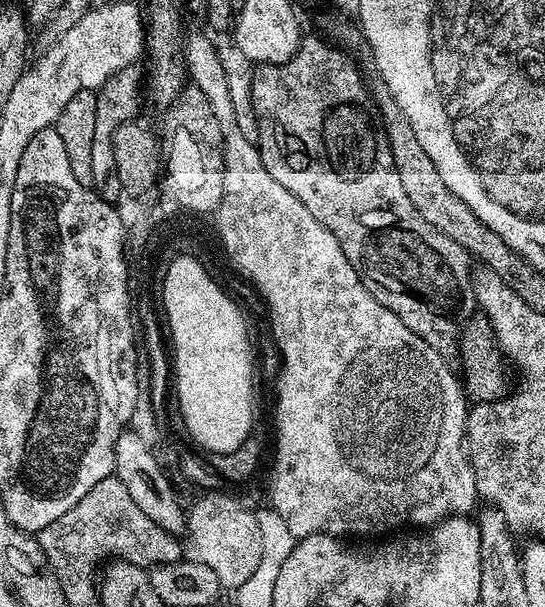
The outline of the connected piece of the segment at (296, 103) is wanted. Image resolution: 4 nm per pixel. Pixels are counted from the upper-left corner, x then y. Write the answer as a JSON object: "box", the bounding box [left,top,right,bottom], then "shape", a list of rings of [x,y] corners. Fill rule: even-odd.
{"box":[252,37,476,359],"shape":[[[303,37],[302,43],[298,45],[298,51],[287,62],[282,62],[279,66],[262,64],[255,69],[252,76],[252,108],[258,121],[256,145],[260,152],[260,160],[264,160],[264,168],[268,168],[270,175],[278,183],[284,184],[284,188],[288,188],[288,192],[292,192],[292,196],[296,196],[296,200],[300,200],[300,204],[304,204],[304,208],[308,208],[308,212],[312,212],[312,216],[316,216],[316,220],[320,220],[320,224],[324,224],[324,228],[328,228],[328,232],[332,232],[332,236],[336,236],[344,256],[352,264],[352,268],[356,268],[364,288],[368,288],[368,292],[372,292],[372,296],[376,296],[376,300],[380,300],[380,304],[384,304],[384,308],[396,312],[396,316],[400,316],[400,320],[404,320],[404,324],[408,324],[408,328],[412,328],[412,332],[416,332],[416,336],[420,336],[420,340],[424,340],[424,344],[432,344],[432,348],[436,348],[436,352],[440,352],[442,358],[457,359],[458,336],[462,332],[464,323],[476,310],[470,253],[464,248],[460,248],[460,244],[456,244],[456,240],[444,236],[444,232],[432,228],[432,224],[428,224],[428,220],[424,220],[424,216],[420,216],[420,212],[416,212],[416,208],[412,208],[412,200],[408,200],[404,187],[400,185],[400,176],[392,164],[392,152],[386,139],[386,130],[382,127],[376,113],[376,107],[364,78],[362,82],[362,74],[358,71],[359,63],[333,41],[323,38]],[[278,146],[286,153],[286,162],[278,162]]]}

